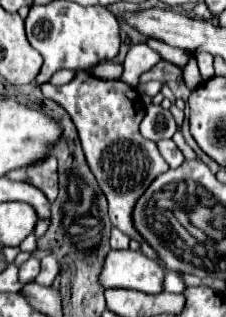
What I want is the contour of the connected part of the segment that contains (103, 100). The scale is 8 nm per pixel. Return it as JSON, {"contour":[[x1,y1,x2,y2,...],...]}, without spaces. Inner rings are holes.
{"contour":[[81,70,65,86,53,86,49,82,41,84,41,92,45,94,45,98,51,98,59,106,63,106,71,116,79,132,87,164,109,202,109,218,113,226,117,226,129,238,137,240,145,256,157,258,145,238,141,238,141,234,133,230,133,202,137,202,137,198,141,198,141,194,149,188,149,182,167,172,169,166,161,158,157,144,145,140,139,134,139,122,145,116,145,106,137,90,121,80,101,80]]}

